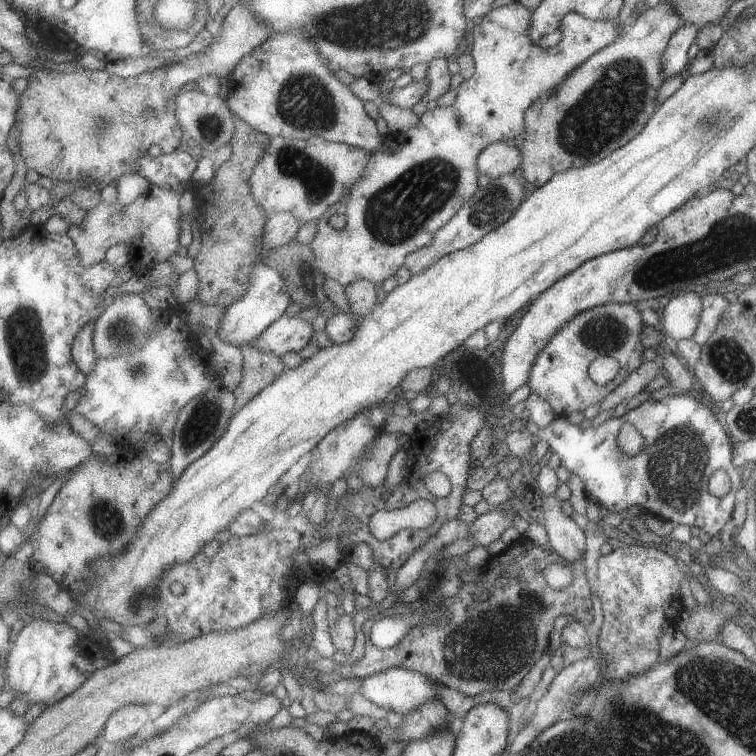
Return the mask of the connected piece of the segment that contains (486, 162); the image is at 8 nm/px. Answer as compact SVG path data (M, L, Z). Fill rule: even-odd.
M508 141L496 142L488 146L479 156L478 165L481 173L490 179L513 173L521 164L521 151Z

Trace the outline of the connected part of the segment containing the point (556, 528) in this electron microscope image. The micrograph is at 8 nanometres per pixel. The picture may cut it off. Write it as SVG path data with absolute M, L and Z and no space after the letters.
M537 494L534 511L547 535L547 540L565 563L575 562L585 552L585 534L581 528L561 512L561 505L553 495Z

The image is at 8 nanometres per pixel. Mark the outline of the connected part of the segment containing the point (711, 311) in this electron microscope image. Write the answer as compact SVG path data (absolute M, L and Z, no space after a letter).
M707 294L701 297L701 314L699 324L692 334L692 339L702 345L717 324L721 322L721 314L729 308L729 302L722 295Z

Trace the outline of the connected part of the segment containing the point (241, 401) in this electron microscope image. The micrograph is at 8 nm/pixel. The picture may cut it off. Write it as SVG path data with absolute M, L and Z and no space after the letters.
M255 348L244 351L243 358L243 375L233 390L237 398L235 413L241 412L252 398L279 380L279 377L289 370L279 356L265 354Z

